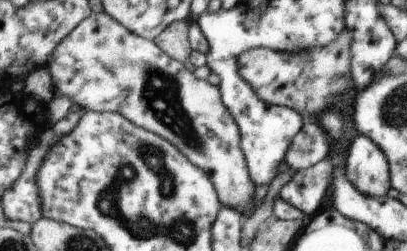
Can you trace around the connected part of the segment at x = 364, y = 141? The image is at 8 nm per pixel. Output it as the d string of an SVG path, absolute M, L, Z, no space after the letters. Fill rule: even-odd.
M357 135L349 146L345 173L347 173L347 179L351 181L351 185L359 189L359 195L363 193L367 197L383 197L387 196L391 188L389 163L387 163L383 151L377 147L377 143L373 143L373 140L366 135Z

